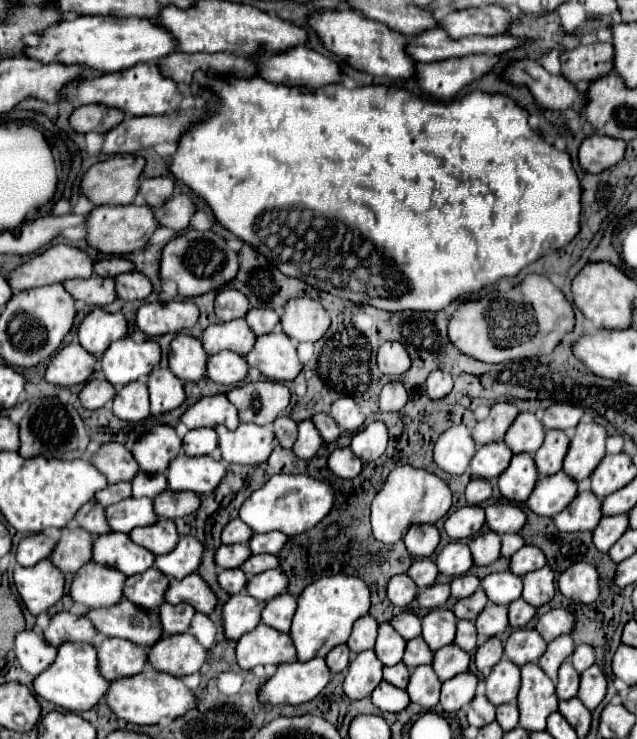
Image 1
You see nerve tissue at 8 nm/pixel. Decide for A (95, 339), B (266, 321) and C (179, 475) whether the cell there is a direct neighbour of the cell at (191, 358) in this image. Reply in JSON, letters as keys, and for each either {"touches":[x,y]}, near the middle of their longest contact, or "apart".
{"A":"apart","B":"apart","C":"apart"}

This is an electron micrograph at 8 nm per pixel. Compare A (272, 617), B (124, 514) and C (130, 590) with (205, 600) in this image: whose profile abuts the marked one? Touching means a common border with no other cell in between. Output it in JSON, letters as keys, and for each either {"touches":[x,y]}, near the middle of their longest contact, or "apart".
{"A":"apart","B":"apart","C":{"touches":[165,589]}}

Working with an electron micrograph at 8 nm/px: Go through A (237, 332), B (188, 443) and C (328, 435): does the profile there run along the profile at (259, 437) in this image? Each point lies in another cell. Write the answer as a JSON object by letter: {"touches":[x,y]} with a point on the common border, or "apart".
{"A":"apart","B":{"touches":[217,436]},"C":"apart"}

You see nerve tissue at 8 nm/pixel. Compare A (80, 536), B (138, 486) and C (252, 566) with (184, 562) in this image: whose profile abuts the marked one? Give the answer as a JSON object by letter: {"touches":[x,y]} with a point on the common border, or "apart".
{"A":"apart","B":"apart","C":"apart"}

